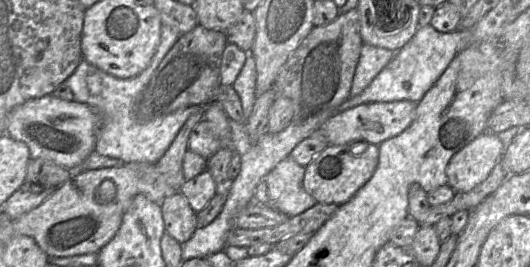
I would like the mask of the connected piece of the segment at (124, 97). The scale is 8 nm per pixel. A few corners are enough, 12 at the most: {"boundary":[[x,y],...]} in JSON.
{"boundary":[[162,24],[152,61],[116,78],[82,59],[64,82],[100,117],[96,153],[156,163],[188,106],[148,121],[133,103],[179,37]]}

